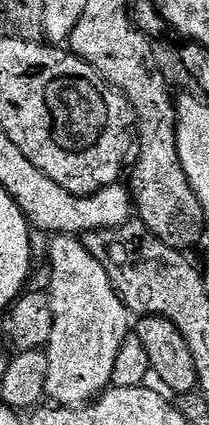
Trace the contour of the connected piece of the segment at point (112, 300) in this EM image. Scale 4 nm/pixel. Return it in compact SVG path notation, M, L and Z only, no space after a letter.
M55 235L54 240L50 244L50 285L48 285L48 291L50 293L50 299L54 301L54 325L52 326L52 334L50 335L50 343L48 345L48 351L50 353L50 382L48 385L49 395L55 396L56 399L62 400L58 402L89 402L102 395L107 388L111 387L114 378L114 367L116 366L117 354L120 352L120 348L124 344L124 340L127 335L132 332L132 326L130 326L130 319L132 319L132 313L130 308L122 300L122 295L119 294L117 287L113 280L110 279L110 274L106 270L105 264L102 263L99 257L95 256L93 251L89 247L85 248L81 244L77 235Z

